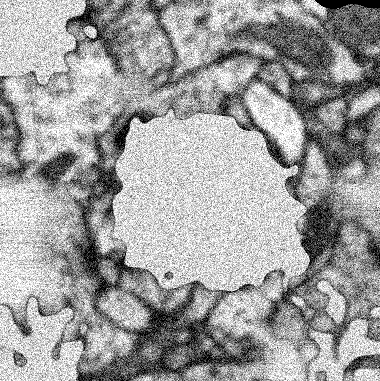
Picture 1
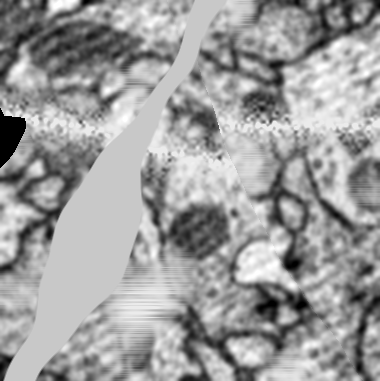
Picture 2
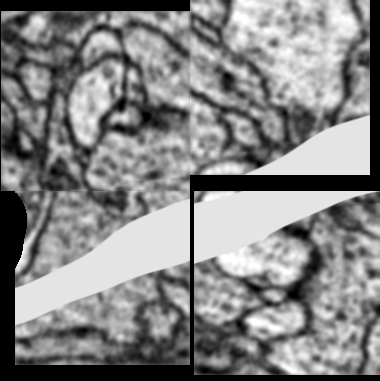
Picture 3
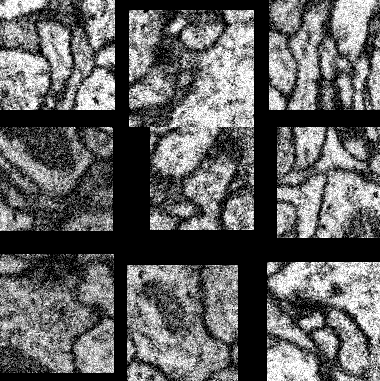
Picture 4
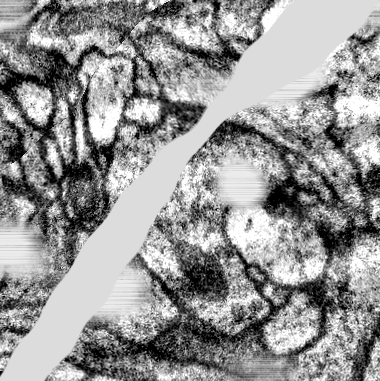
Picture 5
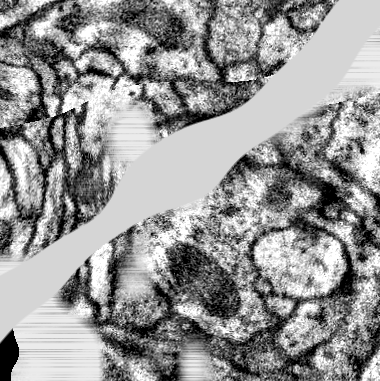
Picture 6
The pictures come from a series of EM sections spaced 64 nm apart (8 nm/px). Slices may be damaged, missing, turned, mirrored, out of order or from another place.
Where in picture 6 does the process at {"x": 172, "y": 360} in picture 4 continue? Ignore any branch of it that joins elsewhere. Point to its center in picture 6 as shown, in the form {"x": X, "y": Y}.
{"x": 157, "y": 24}

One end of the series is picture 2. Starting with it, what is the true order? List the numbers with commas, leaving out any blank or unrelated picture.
2, 1, 3, 5, 6, 4

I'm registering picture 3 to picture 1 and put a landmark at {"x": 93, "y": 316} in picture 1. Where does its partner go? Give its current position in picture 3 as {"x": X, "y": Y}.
{"x": 303, "y": 331}

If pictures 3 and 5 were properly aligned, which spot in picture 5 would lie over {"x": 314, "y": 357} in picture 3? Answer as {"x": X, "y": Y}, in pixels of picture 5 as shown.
{"x": 319, "y": 366}

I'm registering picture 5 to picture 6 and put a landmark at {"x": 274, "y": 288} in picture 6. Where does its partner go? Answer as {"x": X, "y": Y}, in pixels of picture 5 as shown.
{"x": 262, "y": 274}

